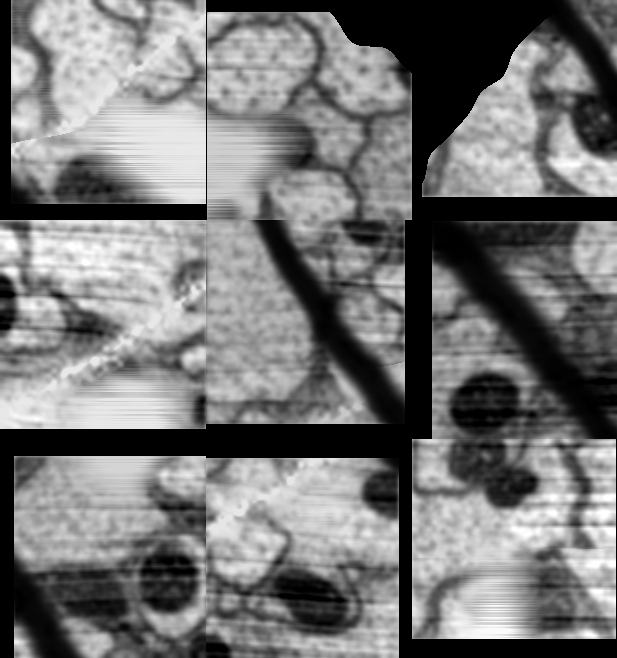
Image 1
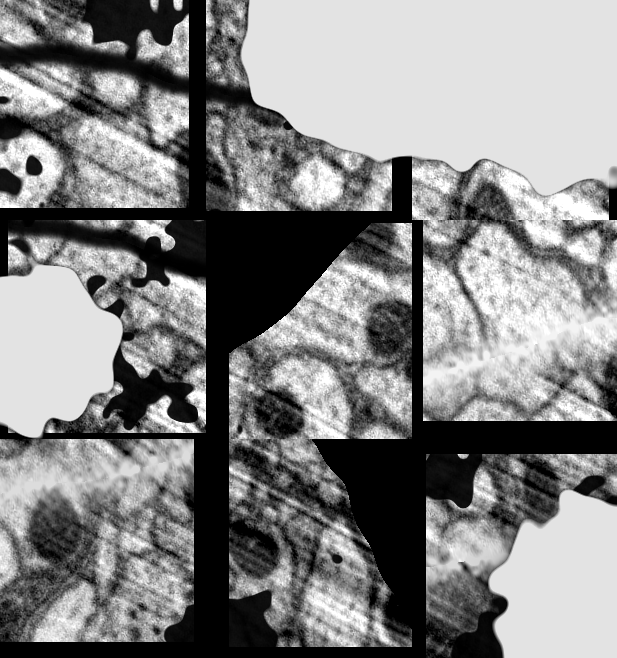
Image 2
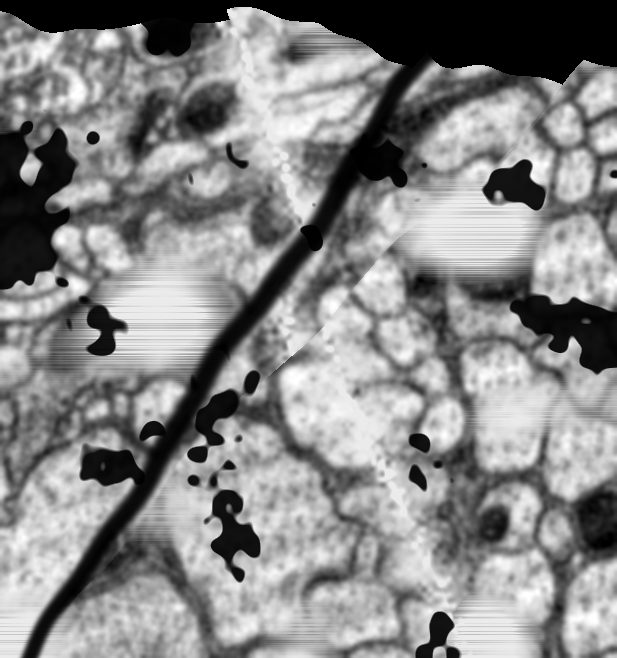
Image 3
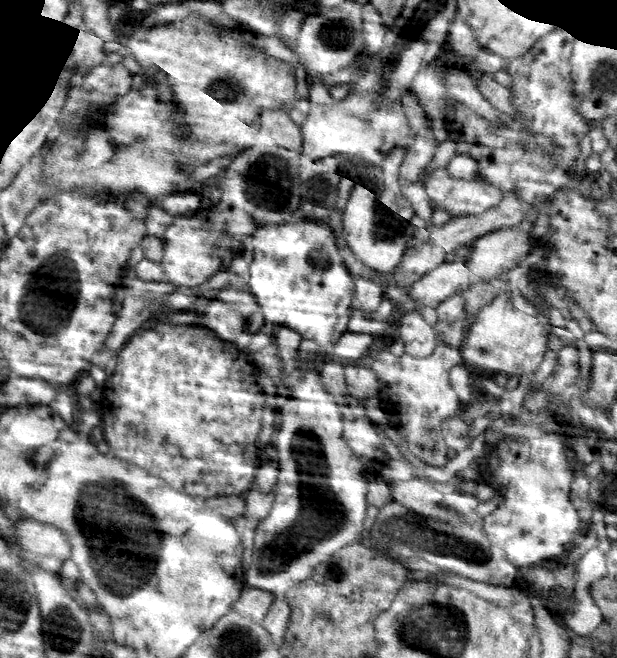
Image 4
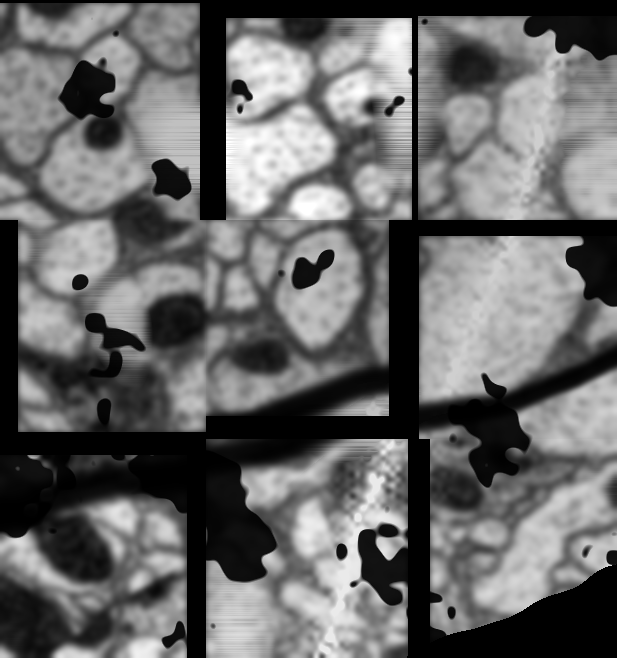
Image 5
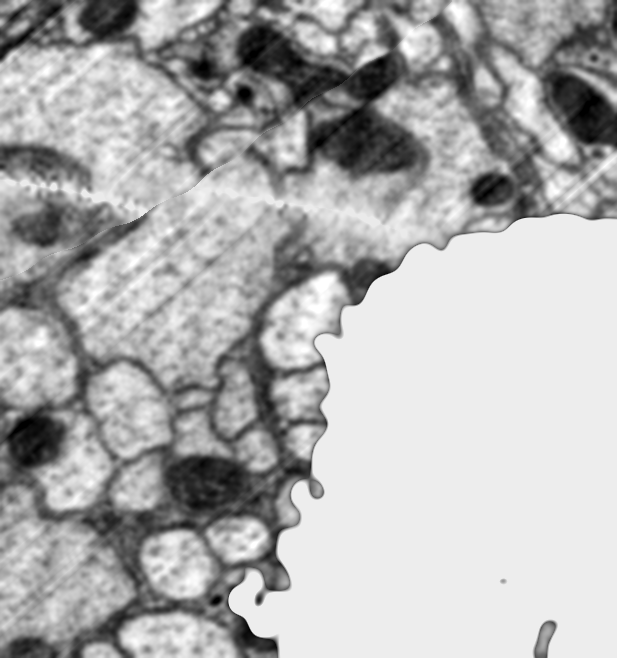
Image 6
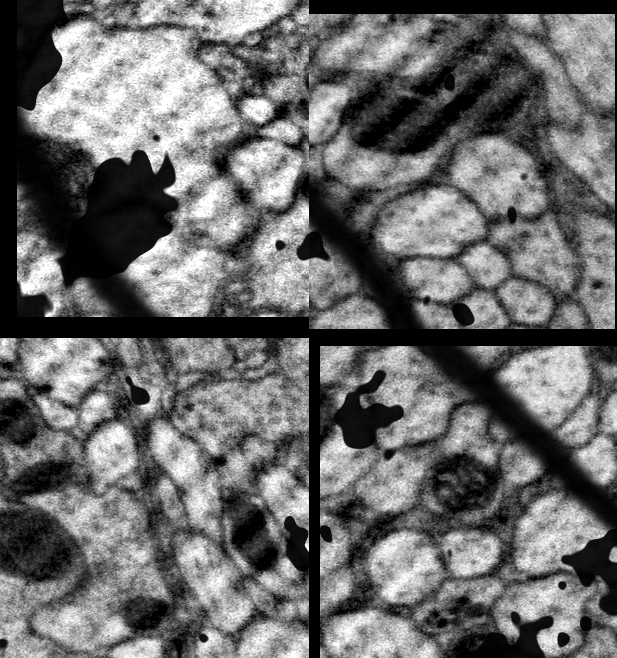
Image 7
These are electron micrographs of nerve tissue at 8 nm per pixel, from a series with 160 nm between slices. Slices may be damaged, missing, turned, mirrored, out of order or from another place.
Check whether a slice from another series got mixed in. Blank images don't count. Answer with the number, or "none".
4

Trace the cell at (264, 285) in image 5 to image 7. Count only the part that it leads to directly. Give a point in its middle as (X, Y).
(576, 431)

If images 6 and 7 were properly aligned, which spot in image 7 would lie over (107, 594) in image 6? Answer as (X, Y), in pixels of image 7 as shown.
(331, 592)

